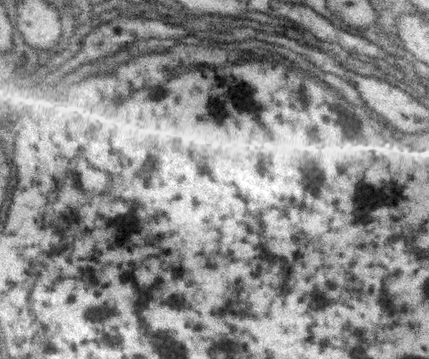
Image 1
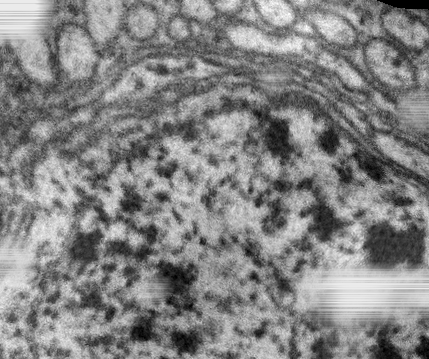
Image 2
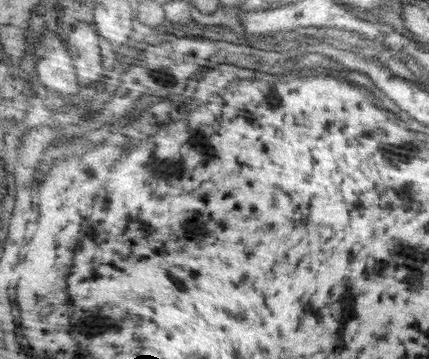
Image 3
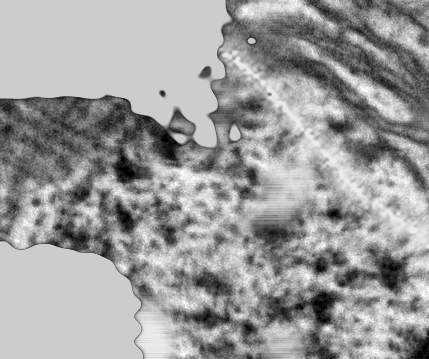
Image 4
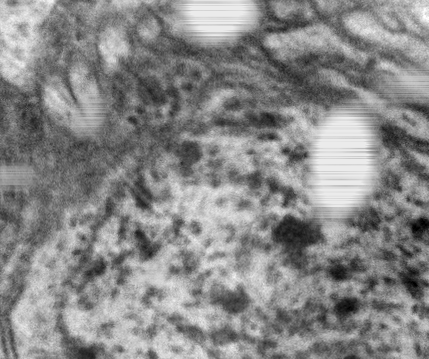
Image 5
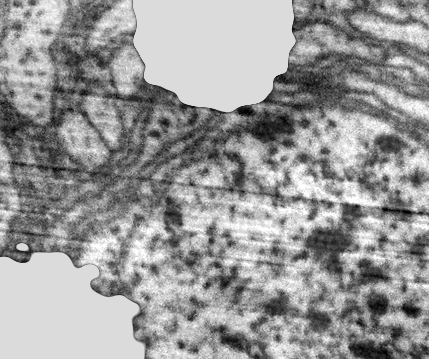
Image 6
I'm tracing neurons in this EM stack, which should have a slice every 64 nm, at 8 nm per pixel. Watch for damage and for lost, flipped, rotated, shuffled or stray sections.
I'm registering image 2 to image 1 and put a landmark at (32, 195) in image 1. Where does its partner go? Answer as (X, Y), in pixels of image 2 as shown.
(54, 218)

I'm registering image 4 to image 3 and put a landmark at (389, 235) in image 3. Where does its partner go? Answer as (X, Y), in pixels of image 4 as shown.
(363, 245)

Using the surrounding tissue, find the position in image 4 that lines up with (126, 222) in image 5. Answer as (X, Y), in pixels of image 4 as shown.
(107, 196)

